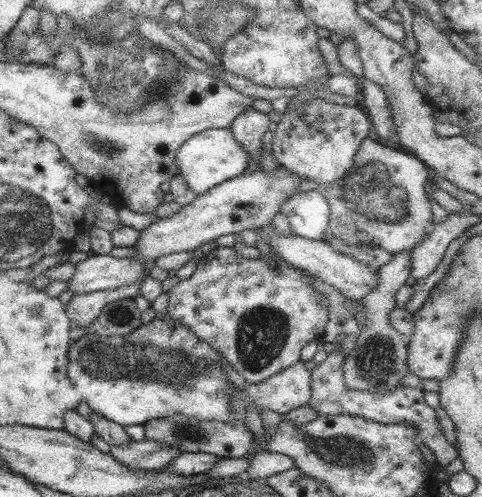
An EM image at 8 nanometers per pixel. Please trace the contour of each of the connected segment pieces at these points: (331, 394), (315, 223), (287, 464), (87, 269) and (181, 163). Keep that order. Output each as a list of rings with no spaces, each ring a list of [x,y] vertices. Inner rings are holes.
[[[336,349],[328,354],[323,362],[316,365],[311,372],[312,397],[308,401],[308,406],[312,406],[320,416],[346,414],[362,416],[362,418],[382,424],[400,424],[404,421],[414,423],[418,427],[418,436],[432,450],[441,470],[446,469],[450,462],[456,459],[458,456],[456,446],[444,437],[435,408],[424,402],[423,389],[406,387],[402,384],[386,394],[370,394],[370,392],[362,392],[362,390],[350,390],[350,388],[346,388],[346,382],[344,382],[344,361],[343,351]]]
[[[317,188],[310,191],[298,191],[290,195],[279,210],[286,216],[290,228],[301,237],[321,240],[329,232],[330,207],[325,193]]]
[[[258,450],[249,460],[248,469],[238,477],[244,480],[265,480],[270,476],[295,468],[295,461],[288,455],[268,450]]]
[[[94,254],[88,257],[84,262],[80,262],[75,266],[74,275],[68,279],[68,290],[74,295],[88,294],[90,292],[98,292],[105,290],[118,289],[124,285],[128,285],[138,279],[144,280],[148,278],[149,269],[147,265],[142,265],[132,258],[113,258],[112,255]]]
[[[227,129],[204,130],[194,134],[176,151],[176,164],[180,176],[188,188],[197,195],[202,195],[222,182],[244,174],[250,165],[250,154],[236,142],[236,138]]]

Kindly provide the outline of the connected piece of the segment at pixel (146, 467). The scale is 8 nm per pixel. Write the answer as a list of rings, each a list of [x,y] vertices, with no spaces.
[[[145,439],[124,446],[111,446],[109,452],[118,465],[134,471],[164,470],[181,453],[172,446]]]

